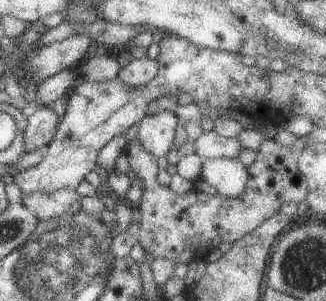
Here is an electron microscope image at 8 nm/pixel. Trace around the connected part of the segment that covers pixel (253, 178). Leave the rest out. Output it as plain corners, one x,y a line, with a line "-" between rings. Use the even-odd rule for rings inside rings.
138,138
127,143
125,153
131,169
144,185
141,200
136,205
140,213
137,241
145,253
155,258
166,258
175,265
185,263
188,266
196,257
200,257
202,251
206,253
216,249
220,243
234,243
280,212
282,205
288,202
299,204
308,193
306,178
297,162
299,152
294,147
280,144
274,138
264,140
258,147
254,162
247,167
244,192
235,198
218,193
206,194
197,188
180,195
160,185
157,180
157,157
144,149

